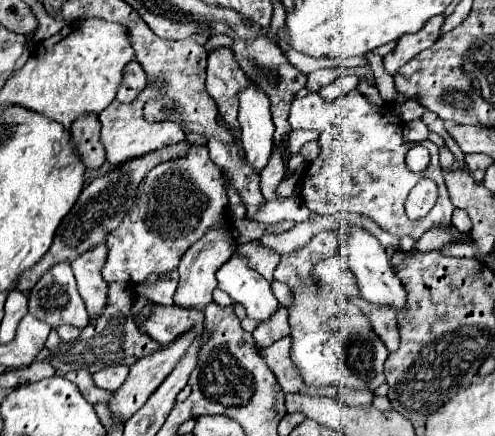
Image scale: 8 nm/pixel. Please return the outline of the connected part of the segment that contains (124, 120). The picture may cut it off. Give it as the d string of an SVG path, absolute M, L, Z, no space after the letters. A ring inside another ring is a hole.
M148 84L146 90L132 102L132 104L122 104L118 100L114 100L104 112L98 114L98 120L100 120L100 142L106 150L106 162L116 166L116 164L122 164L126 160L132 160L132 158L140 158L148 152L154 152L154 150L160 150L164 146L170 146L170 144L178 144L184 140L184 130L180 128L178 122L154 122L154 124L148 124L142 116L142 108L146 104L148 98L156 96L158 94L158 88L156 84Z

